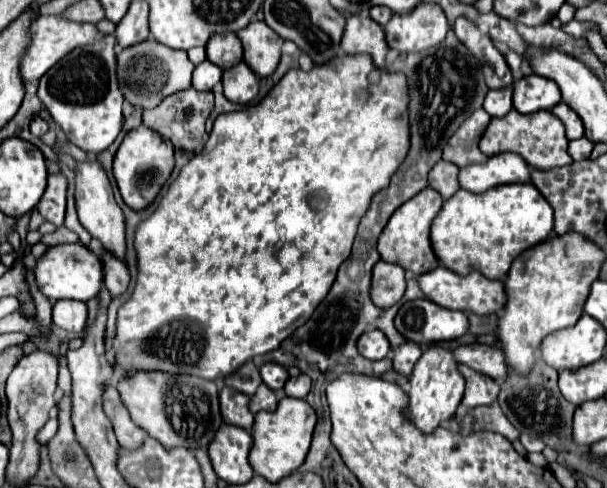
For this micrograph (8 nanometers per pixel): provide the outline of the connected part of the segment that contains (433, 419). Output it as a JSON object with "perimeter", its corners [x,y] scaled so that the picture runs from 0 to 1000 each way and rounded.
{"perimeter":[[[713,709],[697,721],[697,730],[687,738],[680,766],[674,775],[674,828],[667,840],[667,852],[674,865],[680,865],[694,885],[710,889],[717,877],[723,877],[733,861],[743,861],[753,844],[753,832],[763,816],[766,779],[753,762],[753,742],[746,738],[743,717]]]}

